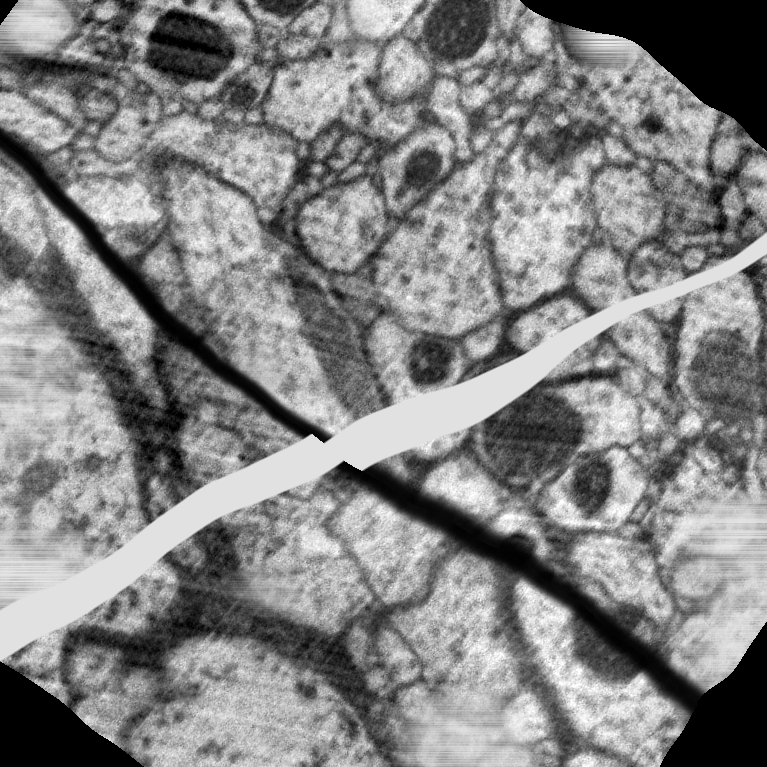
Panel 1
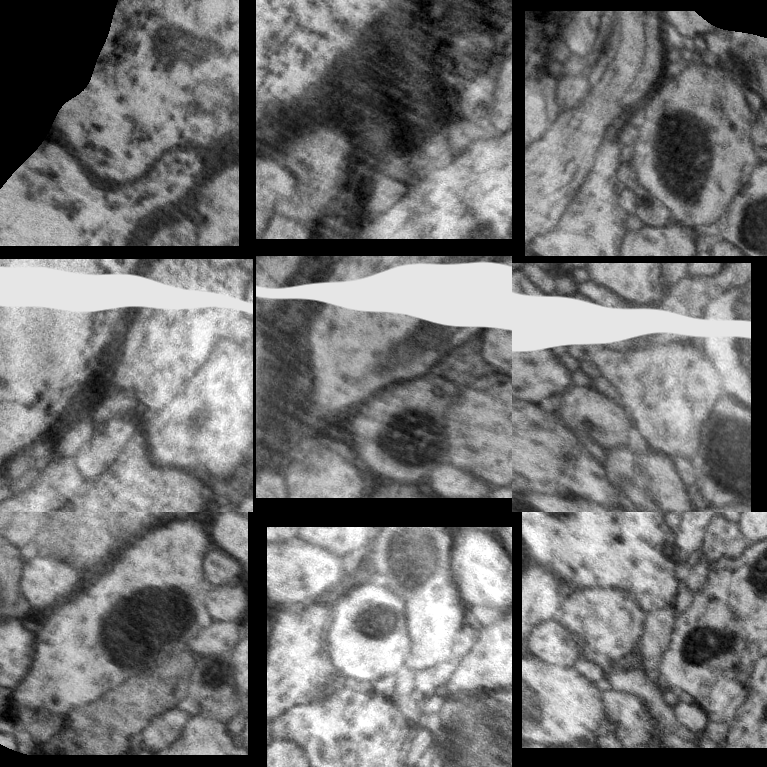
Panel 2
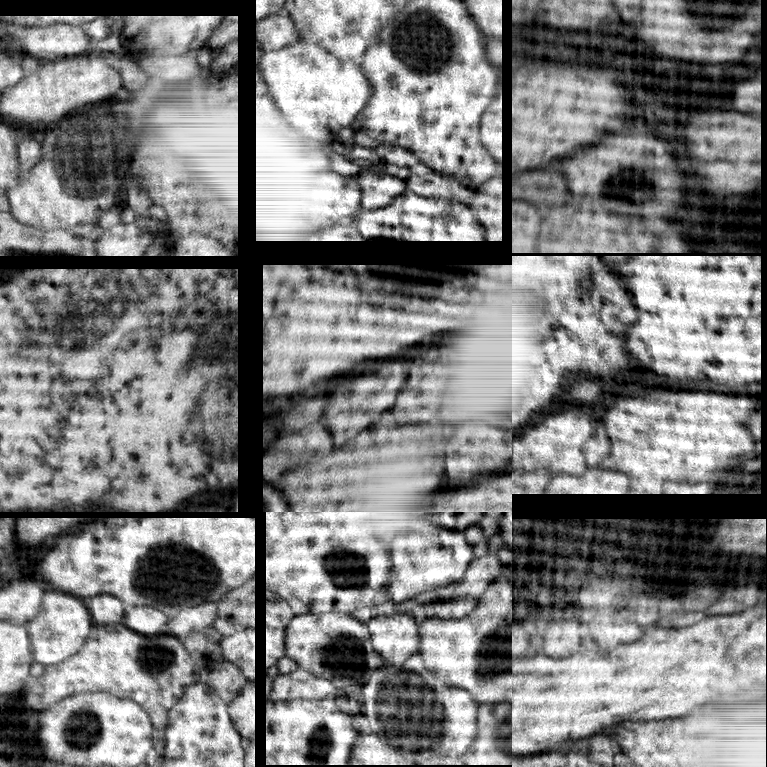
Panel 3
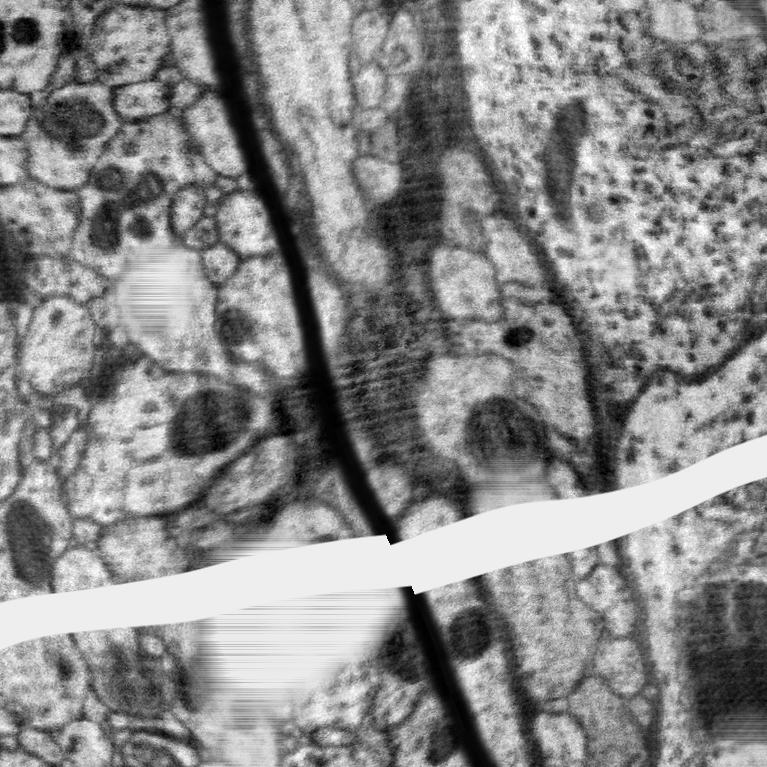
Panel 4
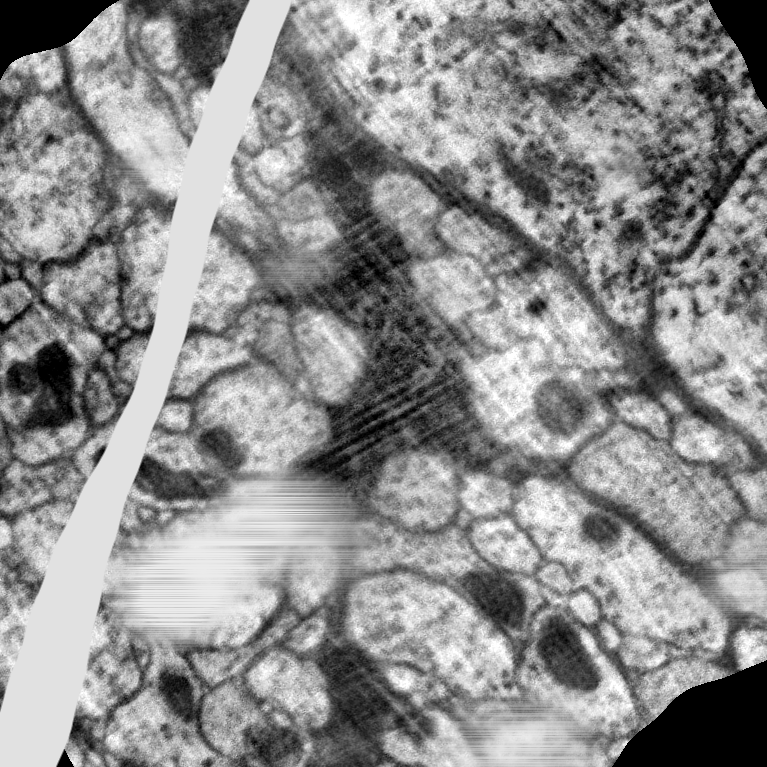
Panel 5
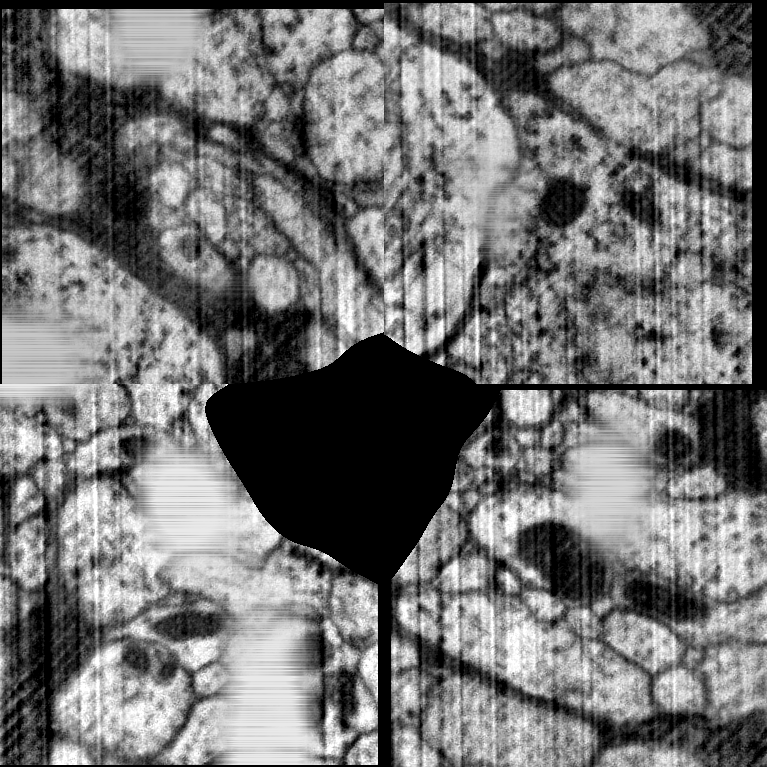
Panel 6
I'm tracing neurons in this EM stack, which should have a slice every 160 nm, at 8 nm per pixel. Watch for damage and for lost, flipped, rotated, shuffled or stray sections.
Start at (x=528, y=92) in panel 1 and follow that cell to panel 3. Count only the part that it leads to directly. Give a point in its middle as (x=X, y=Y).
(x=378, y=187)

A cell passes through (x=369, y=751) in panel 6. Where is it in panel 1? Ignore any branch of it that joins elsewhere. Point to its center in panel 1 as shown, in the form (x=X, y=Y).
(x=314, y=21)

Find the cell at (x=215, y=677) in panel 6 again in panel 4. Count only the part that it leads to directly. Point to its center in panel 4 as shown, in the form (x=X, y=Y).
(x=220, y=264)

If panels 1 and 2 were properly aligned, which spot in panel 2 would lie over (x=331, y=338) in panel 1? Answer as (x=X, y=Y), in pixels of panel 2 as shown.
(x=410, y=351)

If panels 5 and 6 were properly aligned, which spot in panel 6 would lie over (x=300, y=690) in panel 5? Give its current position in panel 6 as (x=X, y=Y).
(x=17, y=448)

